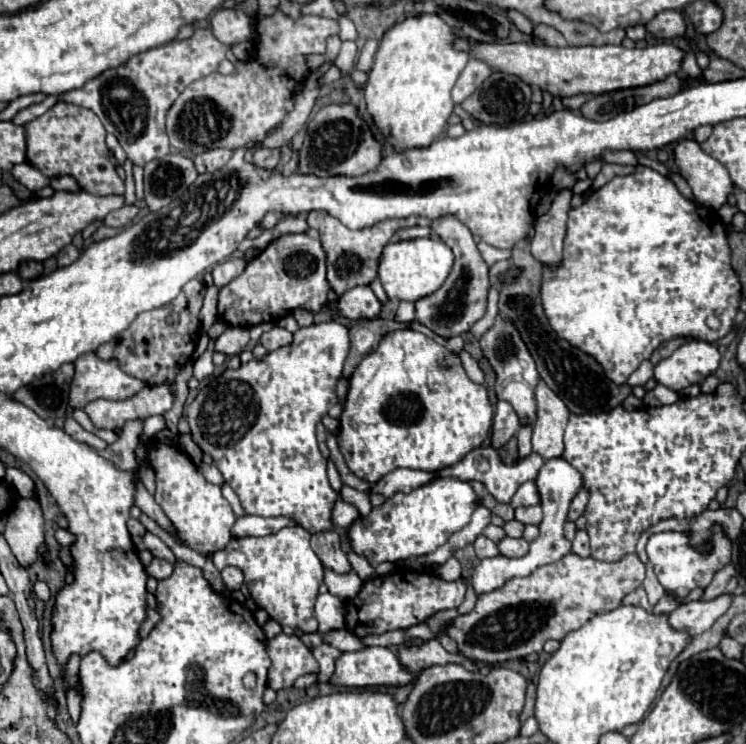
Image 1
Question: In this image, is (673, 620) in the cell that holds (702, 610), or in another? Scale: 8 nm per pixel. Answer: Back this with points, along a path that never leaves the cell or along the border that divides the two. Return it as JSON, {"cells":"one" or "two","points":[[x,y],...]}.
{"cells":"one","points":[[683,617]]}

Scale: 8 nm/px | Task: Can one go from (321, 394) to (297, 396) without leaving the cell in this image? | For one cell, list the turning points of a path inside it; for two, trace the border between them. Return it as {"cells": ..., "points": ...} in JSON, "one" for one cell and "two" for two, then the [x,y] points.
{"cells":"one","points":[[317,393],[304,396]]}

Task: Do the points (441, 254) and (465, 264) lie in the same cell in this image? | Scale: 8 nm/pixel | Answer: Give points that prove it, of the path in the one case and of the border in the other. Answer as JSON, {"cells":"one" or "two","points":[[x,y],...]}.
{"cells":"two","points":[[413,302],[426,298],[428,295],[433,295],[446,282],[452,270],[455,261],[454,252],[449,245],[439,240]]}

